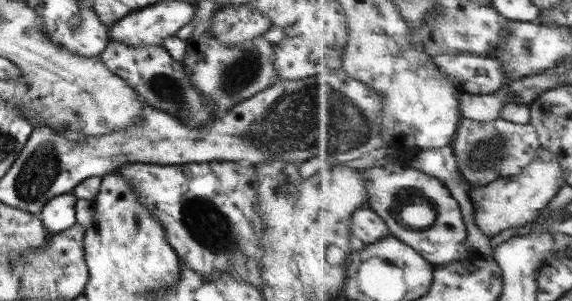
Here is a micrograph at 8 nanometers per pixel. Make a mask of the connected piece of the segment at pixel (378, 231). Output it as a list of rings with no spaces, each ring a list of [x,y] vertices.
[[[370,207],[357,209],[353,213],[349,238],[354,251],[363,250],[368,247],[368,243],[376,243],[388,235],[390,235],[390,227],[386,225],[385,218]]]

